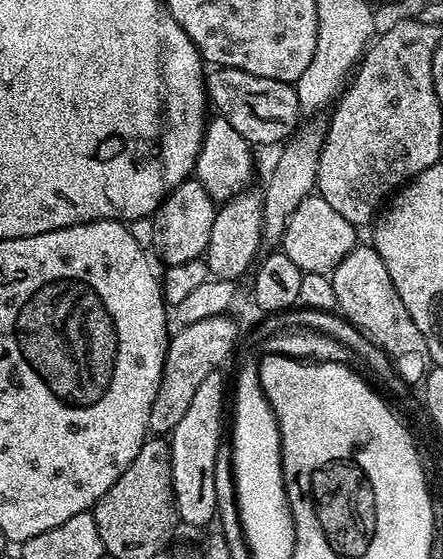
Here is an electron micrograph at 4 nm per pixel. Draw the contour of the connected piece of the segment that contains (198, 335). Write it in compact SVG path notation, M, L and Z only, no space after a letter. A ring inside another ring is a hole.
M233 315L203 318L201 322L183 325L180 332L171 335L166 347L165 366L162 371L160 390L152 404L149 414L150 432L156 436L166 436L174 431L177 423L184 418L200 382L208 374L219 371L222 363L234 352L234 343L238 340L238 324Z

